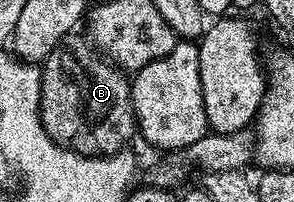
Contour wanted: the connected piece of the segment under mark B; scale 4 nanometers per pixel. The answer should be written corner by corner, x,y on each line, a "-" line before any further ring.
83,33
67,34
42,63
40,122
49,140
67,150
89,156
118,153
137,133
129,75
113,66

